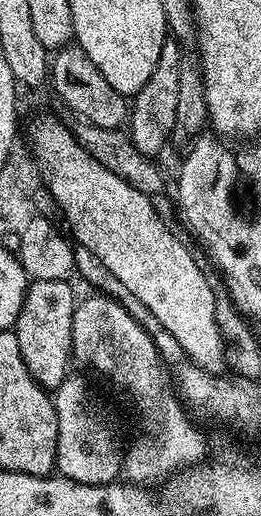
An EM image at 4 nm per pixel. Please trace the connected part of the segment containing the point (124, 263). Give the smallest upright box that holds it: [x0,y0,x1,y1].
[28,115,224,373]

